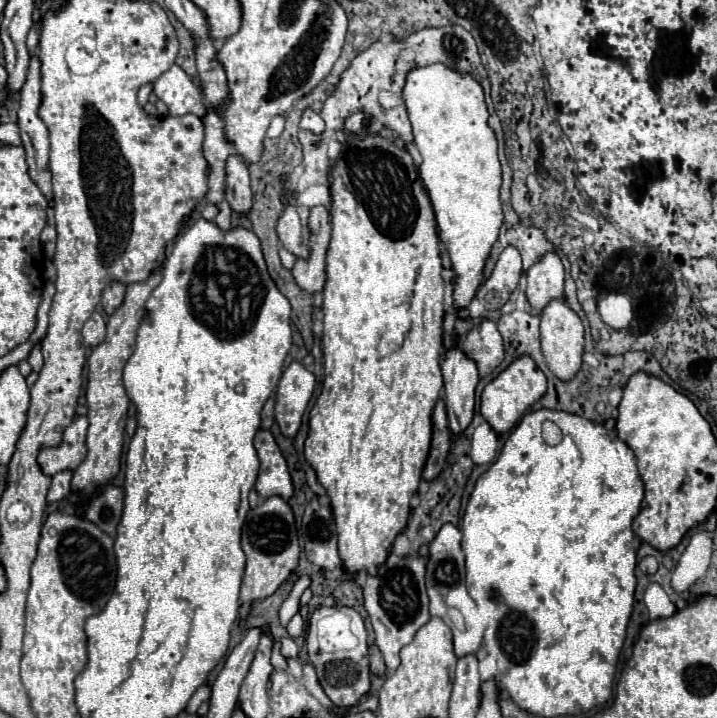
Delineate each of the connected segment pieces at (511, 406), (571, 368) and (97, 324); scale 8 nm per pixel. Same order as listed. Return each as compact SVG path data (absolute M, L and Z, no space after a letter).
M520 357L484 387L480 413L496 433L506 433L516 426L518 419L526 413L526 409L530 409L544 393L546 375L534 365L534 361L530 361L530 357Z
M564 299L550 301L548 307L541 312L540 343L541 351L546 357L548 369L560 379L570 381L582 365L582 353L584 353L584 325L580 317L566 305Z
M94 313L82 327L82 339L88 347L96 347L104 341L106 337L106 323L100 313Z

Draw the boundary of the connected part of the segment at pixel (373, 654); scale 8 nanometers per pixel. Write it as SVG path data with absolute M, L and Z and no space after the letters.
M376 645L370 647L370 673L372 675L380 675L380 677L386 673L384 659L382 659L382 655L380 655L380 651L378 651Z

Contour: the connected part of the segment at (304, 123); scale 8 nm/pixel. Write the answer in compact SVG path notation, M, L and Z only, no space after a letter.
M306 109L302 115L302 121L300 121L300 129L310 131L314 135L322 135L324 133L324 121L318 113L314 113L312 109Z

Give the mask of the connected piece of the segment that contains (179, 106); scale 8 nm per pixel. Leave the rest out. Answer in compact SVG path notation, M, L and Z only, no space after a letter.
M172 65L166 73L160 75L160 79L154 83L154 93L168 105L170 115L194 113L204 117L208 111L198 87L178 65Z

